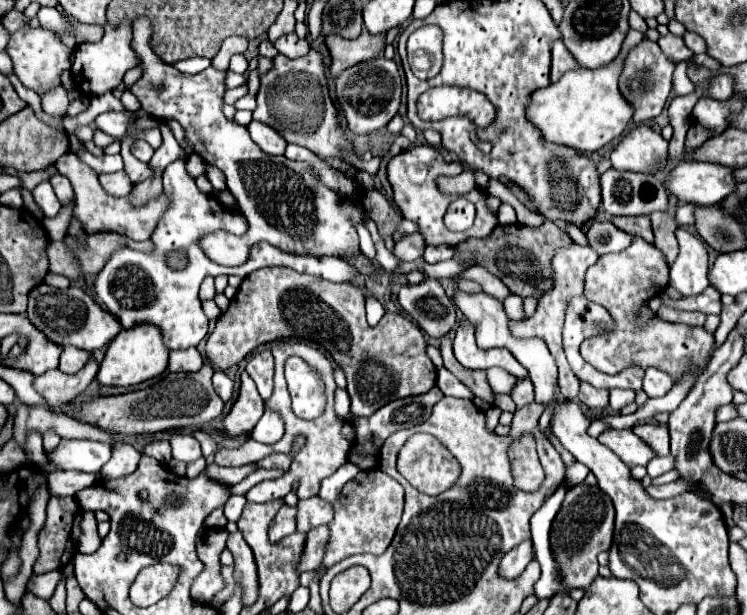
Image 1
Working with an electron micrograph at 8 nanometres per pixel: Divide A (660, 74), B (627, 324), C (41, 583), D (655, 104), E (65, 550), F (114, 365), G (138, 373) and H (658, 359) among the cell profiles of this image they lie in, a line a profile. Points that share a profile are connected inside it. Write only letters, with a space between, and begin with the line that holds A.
A D
B H
C
E
F G

